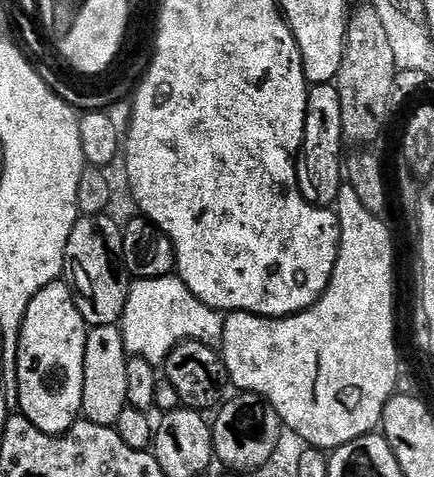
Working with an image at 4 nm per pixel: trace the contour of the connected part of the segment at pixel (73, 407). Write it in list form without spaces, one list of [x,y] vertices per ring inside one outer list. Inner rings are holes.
[[[58,280],[47,284],[27,304],[27,316],[21,325],[19,340],[19,356],[17,357],[17,383],[19,396],[16,405],[21,406],[25,418],[41,430],[45,436],[64,436],[73,429],[79,421],[81,405],[83,404],[83,364],[85,363],[85,336],[87,327],[83,316],[77,307],[77,299],[70,287],[64,281]]]

